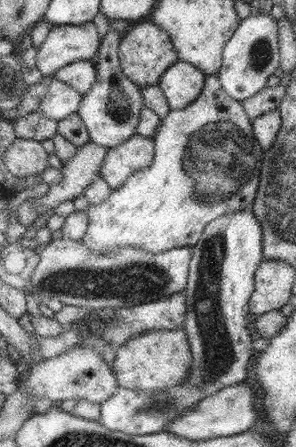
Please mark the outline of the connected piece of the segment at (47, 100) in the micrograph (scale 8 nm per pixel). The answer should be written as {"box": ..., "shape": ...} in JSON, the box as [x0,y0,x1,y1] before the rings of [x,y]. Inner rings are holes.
{"box":[36,78,83,121],"shape":[[[52,78],[46,94],[41,97],[41,104],[36,112],[55,121],[65,119],[77,113],[83,96],[80,91],[73,89],[69,84]]]}

